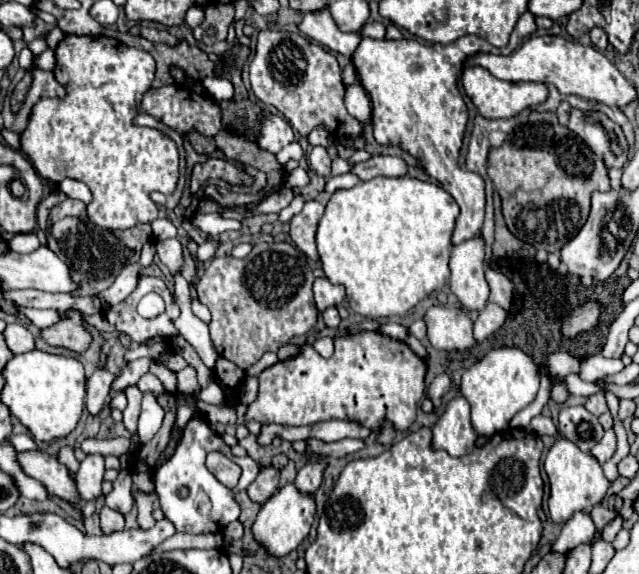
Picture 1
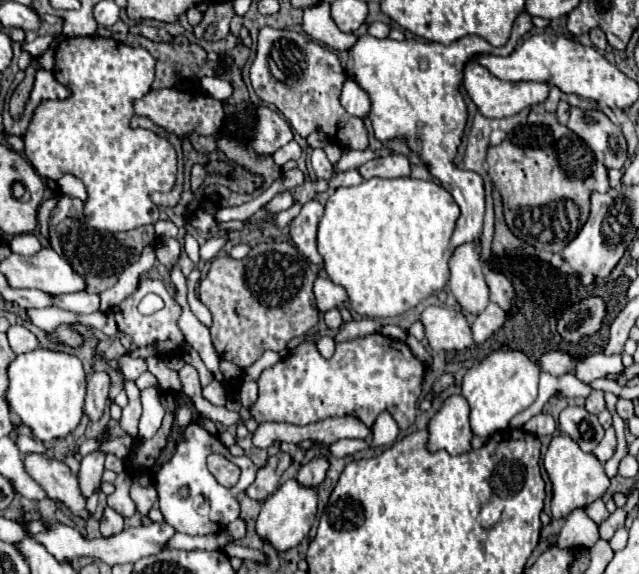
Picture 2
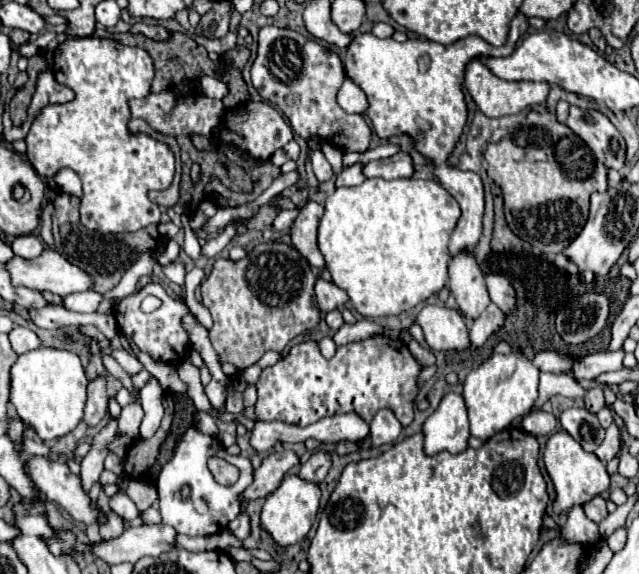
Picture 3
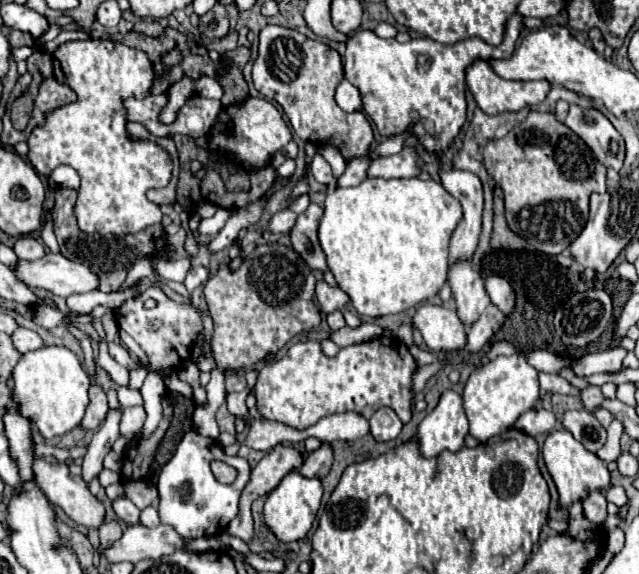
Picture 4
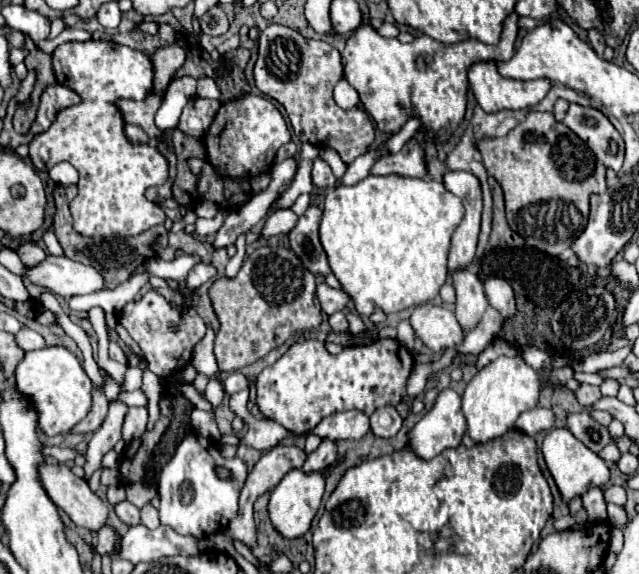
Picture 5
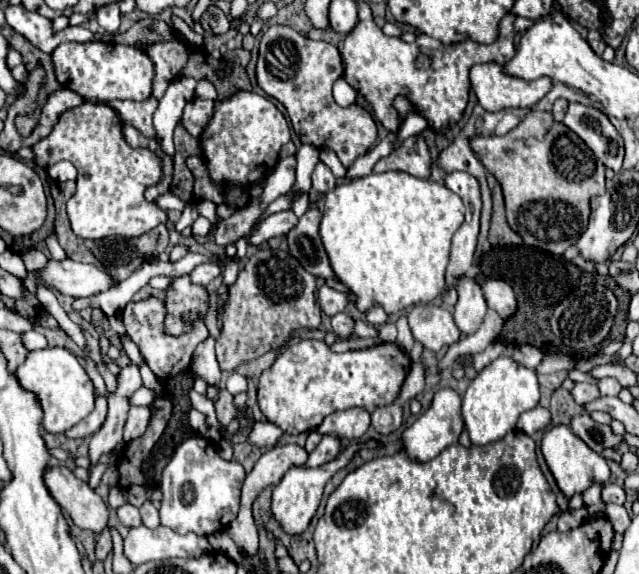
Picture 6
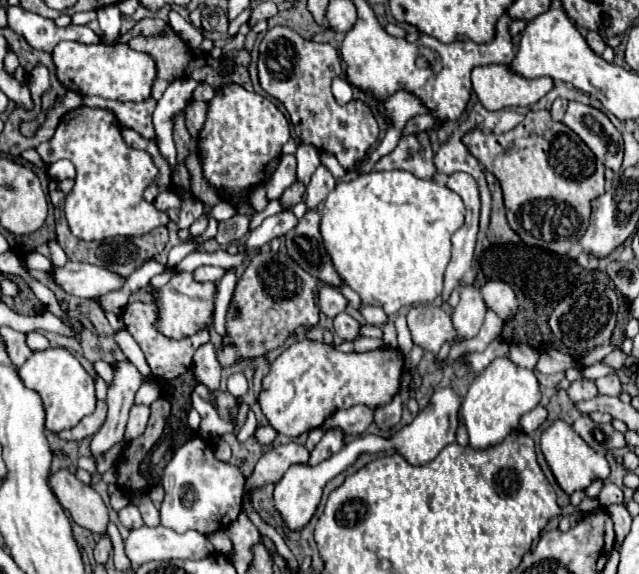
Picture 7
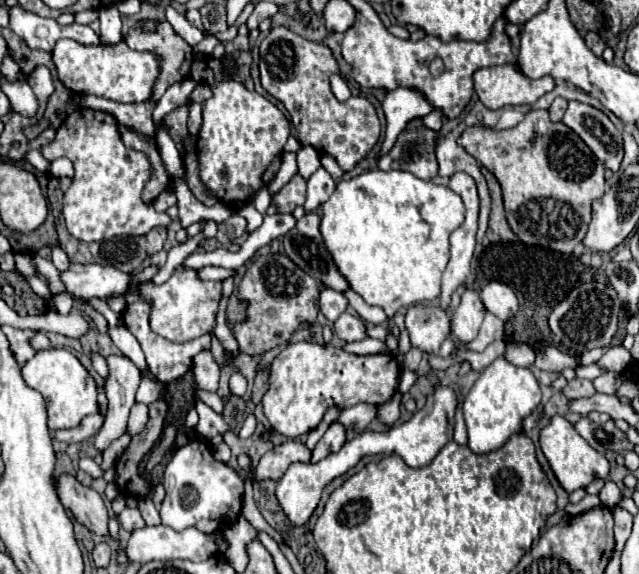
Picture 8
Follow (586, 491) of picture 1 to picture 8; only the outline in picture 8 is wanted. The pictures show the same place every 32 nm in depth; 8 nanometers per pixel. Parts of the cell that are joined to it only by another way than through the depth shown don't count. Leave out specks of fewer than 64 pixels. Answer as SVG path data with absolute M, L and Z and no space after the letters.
M552 416L550 422L540 430L540 448L566 492L586 488L594 478L608 476L608 460L602 454L598 454L564 416Z

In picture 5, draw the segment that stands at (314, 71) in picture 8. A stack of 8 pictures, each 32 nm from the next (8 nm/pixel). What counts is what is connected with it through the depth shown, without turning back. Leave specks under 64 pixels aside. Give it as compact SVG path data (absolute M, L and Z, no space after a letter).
M270 24L260 32L260 50L254 66L256 86L286 108L294 134L302 142L330 146L340 154L344 164L350 164L354 158L368 152L376 138L376 128L362 108L344 110L334 102L332 88L342 74L342 58L334 46L308 40L300 32L280 24Z

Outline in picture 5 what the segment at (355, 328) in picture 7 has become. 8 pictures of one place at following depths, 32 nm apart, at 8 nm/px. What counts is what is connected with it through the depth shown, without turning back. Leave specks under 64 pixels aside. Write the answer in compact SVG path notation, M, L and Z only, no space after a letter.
M336 312L330 316L330 326L332 326L332 332L340 332L340 334L348 334L350 332L350 326L348 326L348 320L344 316L344 312Z

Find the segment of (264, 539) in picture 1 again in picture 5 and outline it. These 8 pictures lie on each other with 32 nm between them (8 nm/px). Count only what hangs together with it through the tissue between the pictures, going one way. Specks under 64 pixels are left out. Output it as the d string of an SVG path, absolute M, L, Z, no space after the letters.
M298 468L290 470L278 486L272 488L270 494L270 504L268 504L268 512L270 512L270 520L272 524L278 528L278 532L286 538L298 538L304 536L310 528L312 518L318 512L320 500L322 500L322 488L326 482L328 472L302 472Z

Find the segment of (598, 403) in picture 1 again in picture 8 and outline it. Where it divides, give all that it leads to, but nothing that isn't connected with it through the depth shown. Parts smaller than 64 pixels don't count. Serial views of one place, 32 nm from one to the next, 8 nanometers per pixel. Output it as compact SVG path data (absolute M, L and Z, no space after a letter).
M574 378L574 380L568 380L568 384L564 386L562 394L570 400L574 398L588 398L592 394L596 394L596 388L590 380L580 380L580 378Z

